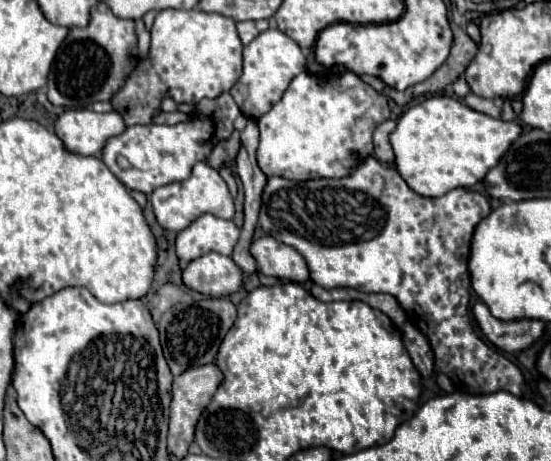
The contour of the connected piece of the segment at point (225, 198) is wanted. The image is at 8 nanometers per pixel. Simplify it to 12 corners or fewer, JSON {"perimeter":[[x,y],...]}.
{"perimeter":[[205,161],[157,187],[155,217],[175,233],[199,215],[233,219],[233,197]]}

